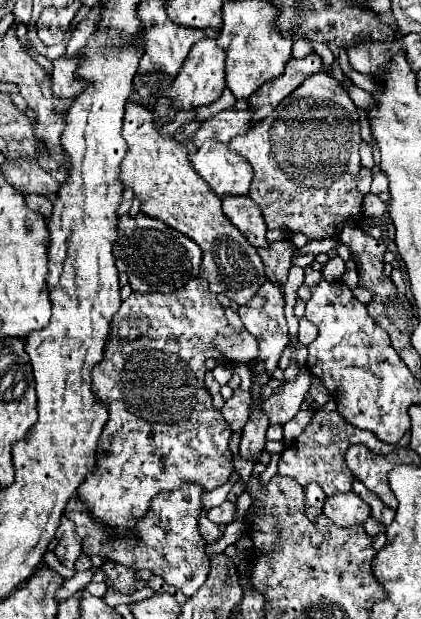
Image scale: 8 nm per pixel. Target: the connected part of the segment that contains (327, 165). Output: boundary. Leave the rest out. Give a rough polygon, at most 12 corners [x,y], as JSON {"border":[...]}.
{"border":[[327,72],[229,142],[269,230],[361,222],[359,112]]}

